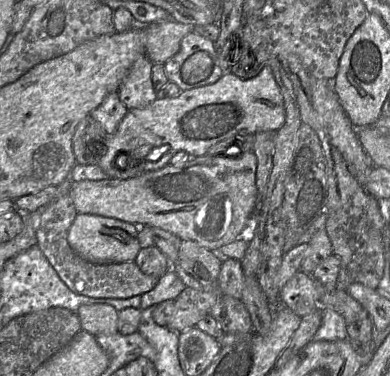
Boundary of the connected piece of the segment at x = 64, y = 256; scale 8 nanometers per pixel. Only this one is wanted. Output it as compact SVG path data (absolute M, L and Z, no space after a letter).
M69 193L55 197L41 210L36 230L37 244L60 279L75 294L92 298L127 299L152 290L161 277L142 273L134 261L110 264L93 264L78 256L70 247L67 234L78 214Z

